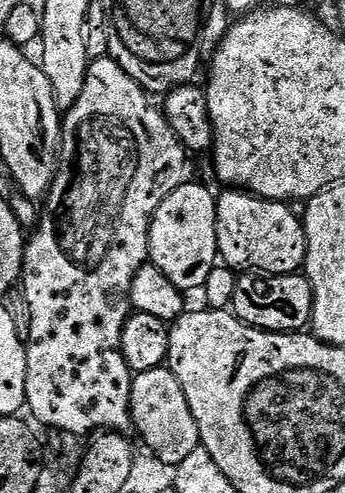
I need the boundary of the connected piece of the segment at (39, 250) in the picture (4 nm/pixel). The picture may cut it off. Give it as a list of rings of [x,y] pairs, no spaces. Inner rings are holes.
[[[104,56],[103,59],[90,63],[79,98],[75,106],[67,109],[61,121],[61,155],[57,161],[57,177],[49,188],[48,196],[44,197],[40,220],[25,246],[23,291],[28,305],[31,306],[31,330],[27,334],[25,345],[27,354],[25,402],[29,414],[35,415],[51,430],[57,431],[58,428],[61,434],[69,433],[82,438],[102,430],[125,434],[133,426],[131,386],[135,373],[127,366],[121,349],[123,326],[131,315],[129,302],[131,282],[135,282],[135,274],[139,274],[141,267],[149,260],[149,227],[155,210],[159,210],[163,198],[167,198],[171,190],[179,190],[179,186],[183,186],[190,179],[188,160],[190,157],[187,155],[187,149],[179,142],[175,130],[171,130],[164,111],[158,105],[156,108],[149,100],[152,100],[150,93],[146,92],[139,82],[135,82],[135,78],[131,78],[131,74],[127,74],[127,70],[123,70],[123,66],[119,66],[119,62],[115,62],[112,56]]]

